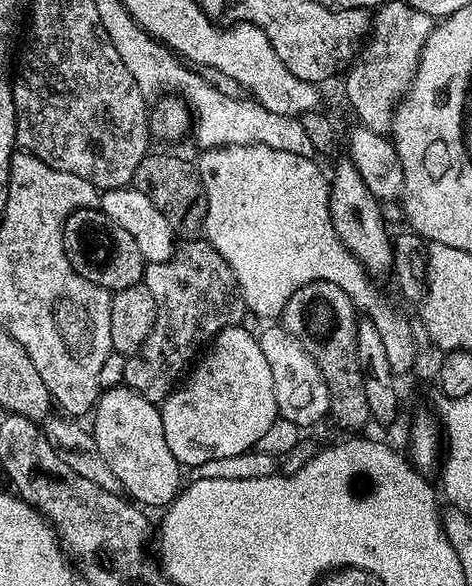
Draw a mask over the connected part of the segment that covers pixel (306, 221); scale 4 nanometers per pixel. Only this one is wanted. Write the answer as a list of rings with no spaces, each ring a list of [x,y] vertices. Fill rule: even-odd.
[[[219,146],[215,150],[203,150],[200,155],[200,158],[197,158],[197,165],[207,197],[207,215],[202,228],[205,241],[217,252],[221,252],[225,261],[231,264],[233,276],[237,276],[237,284],[241,288],[241,296],[245,300],[248,311],[252,315],[255,313],[259,318],[267,318],[263,320],[278,319],[283,313],[285,304],[289,304],[289,298],[293,296],[293,292],[297,292],[297,288],[310,282],[322,282],[332,277],[331,242],[333,243],[335,238],[335,229],[329,212],[331,188],[328,175],[323,175],[323,170],[315,163],[314,157],[297,156],[293,152],[274,150],[268,146]]]

